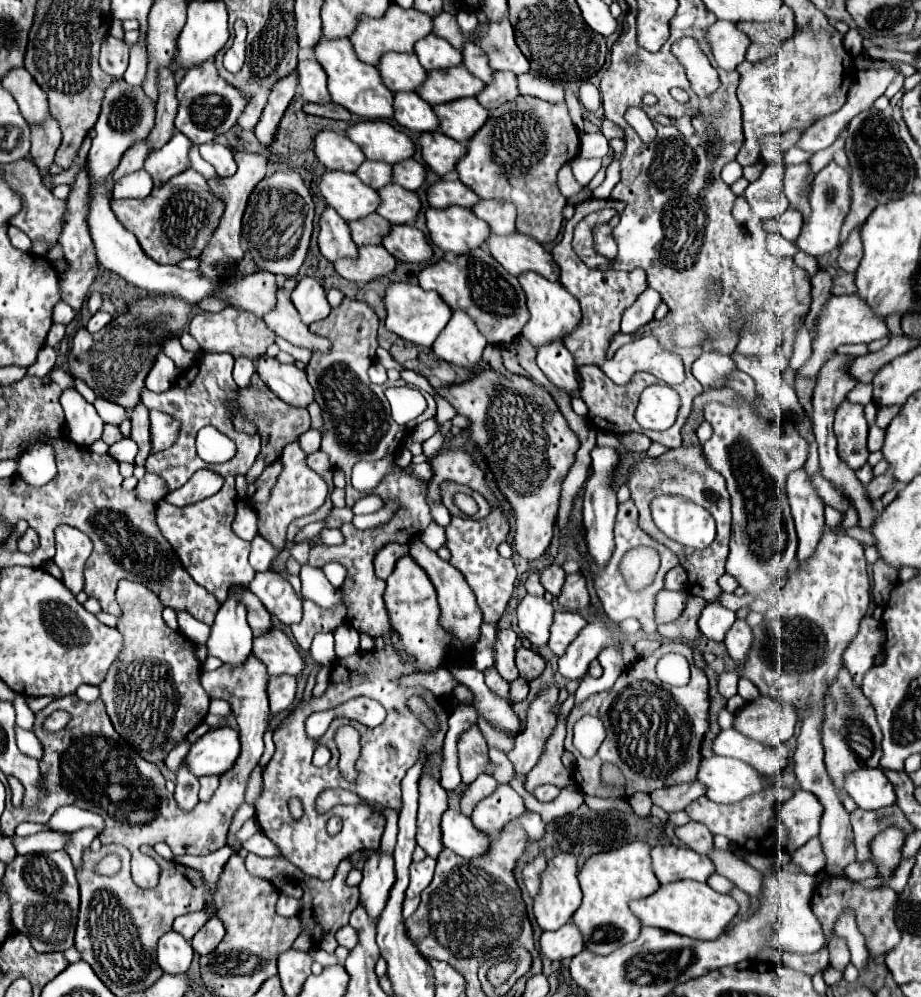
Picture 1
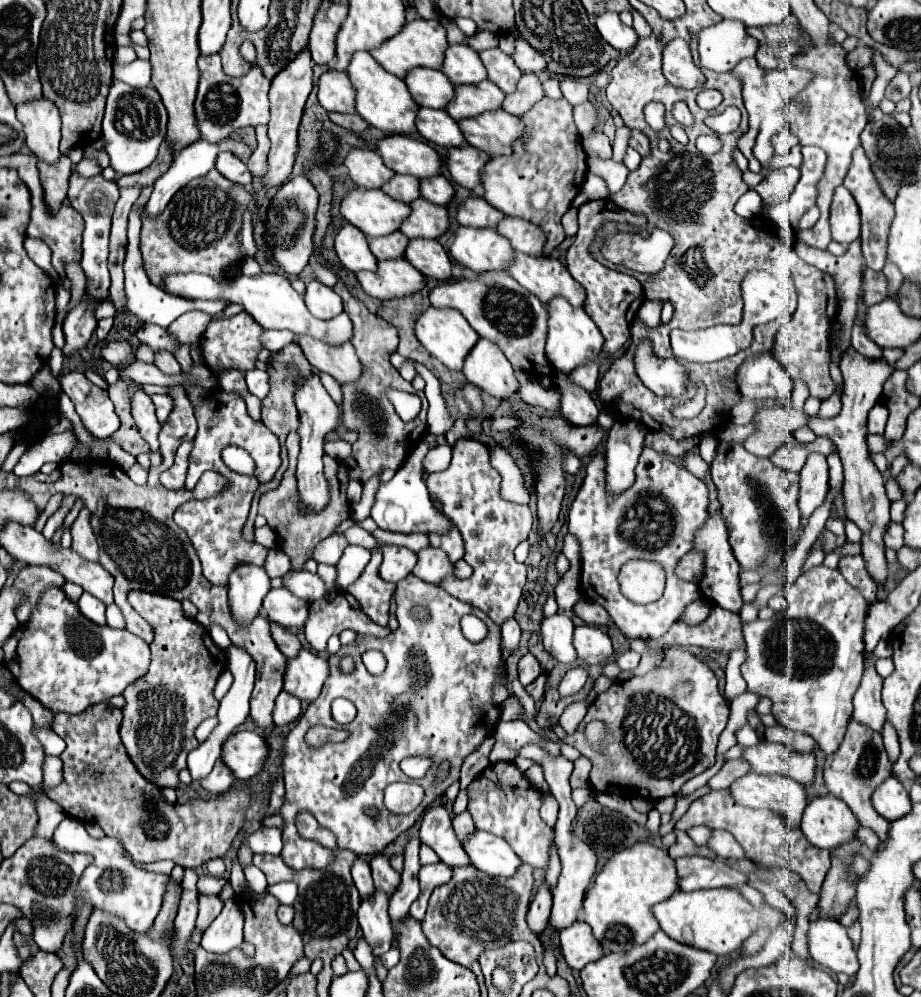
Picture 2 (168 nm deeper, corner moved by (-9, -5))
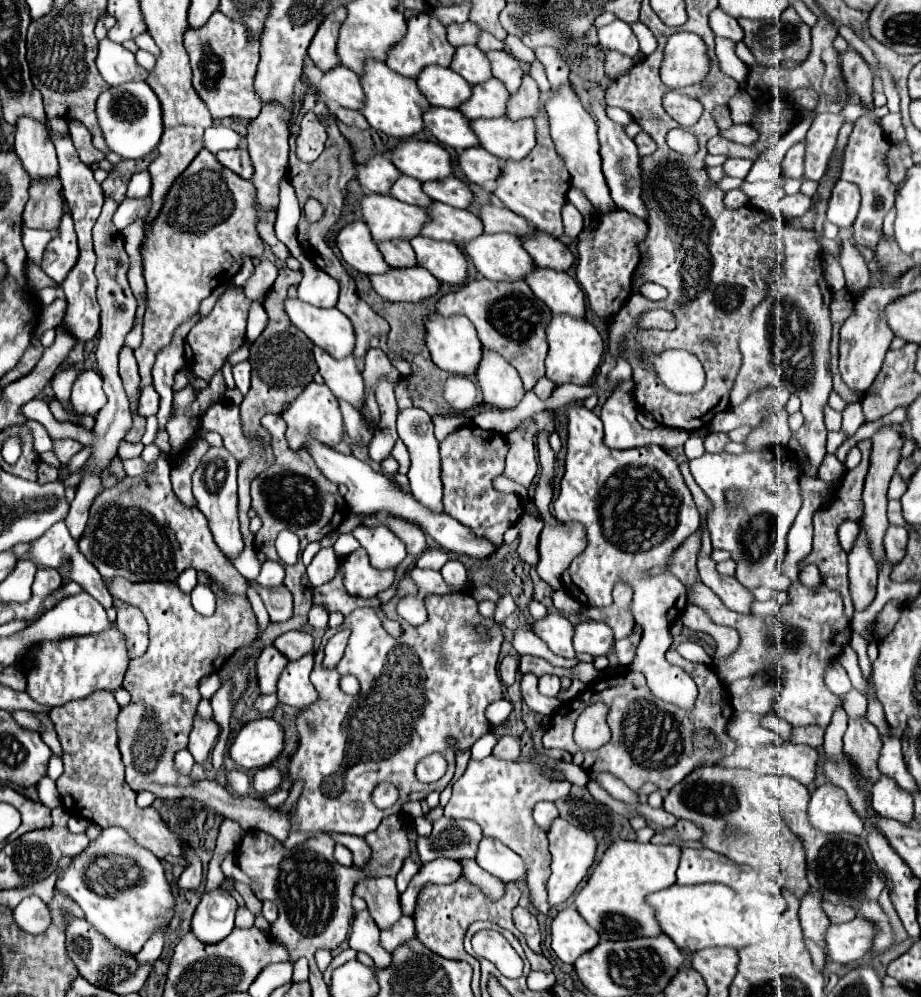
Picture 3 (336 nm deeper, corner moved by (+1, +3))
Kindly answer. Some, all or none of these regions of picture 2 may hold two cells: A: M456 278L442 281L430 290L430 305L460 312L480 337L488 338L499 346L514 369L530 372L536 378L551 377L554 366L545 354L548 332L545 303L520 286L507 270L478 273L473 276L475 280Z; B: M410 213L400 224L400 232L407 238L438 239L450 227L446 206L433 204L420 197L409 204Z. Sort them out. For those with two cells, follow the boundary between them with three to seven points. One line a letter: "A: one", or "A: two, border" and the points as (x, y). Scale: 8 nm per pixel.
A: one
B: one

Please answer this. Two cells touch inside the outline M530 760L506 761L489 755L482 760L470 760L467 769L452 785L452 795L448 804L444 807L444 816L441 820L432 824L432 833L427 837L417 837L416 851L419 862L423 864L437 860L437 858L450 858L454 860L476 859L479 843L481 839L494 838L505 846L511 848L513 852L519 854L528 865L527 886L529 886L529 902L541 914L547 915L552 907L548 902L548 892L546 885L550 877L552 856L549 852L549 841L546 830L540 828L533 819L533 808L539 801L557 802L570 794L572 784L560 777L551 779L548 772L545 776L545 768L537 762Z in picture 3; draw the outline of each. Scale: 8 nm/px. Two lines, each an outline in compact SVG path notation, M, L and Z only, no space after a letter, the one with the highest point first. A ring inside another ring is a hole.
M489 755L482 760L470 760L467 769L452 785L452 795L448 804L444 807L444 816L447 819L466 819L478 824L481 828L482 836L494 838L505 846L511 848L513 852L519 854L528 865L527 886L529 886L529 902L541 914L547 915L552 907L548 902L548 892L546 885L550 877L552 856L549 852L549 841L546 830L540 828L533 819L533 808L539 801L557 802L570 794L572 784L560 777L560 779L551 779L548 772L545 776L545 768L537 762L530 760L506 761Z
M441 818L432 824L432 833L427 837L417 837L416 851L419 862L423 864L437 860L437 858L450 858L454 860L476 859L479 843L482 836L481 828L477 823L466 819Z

